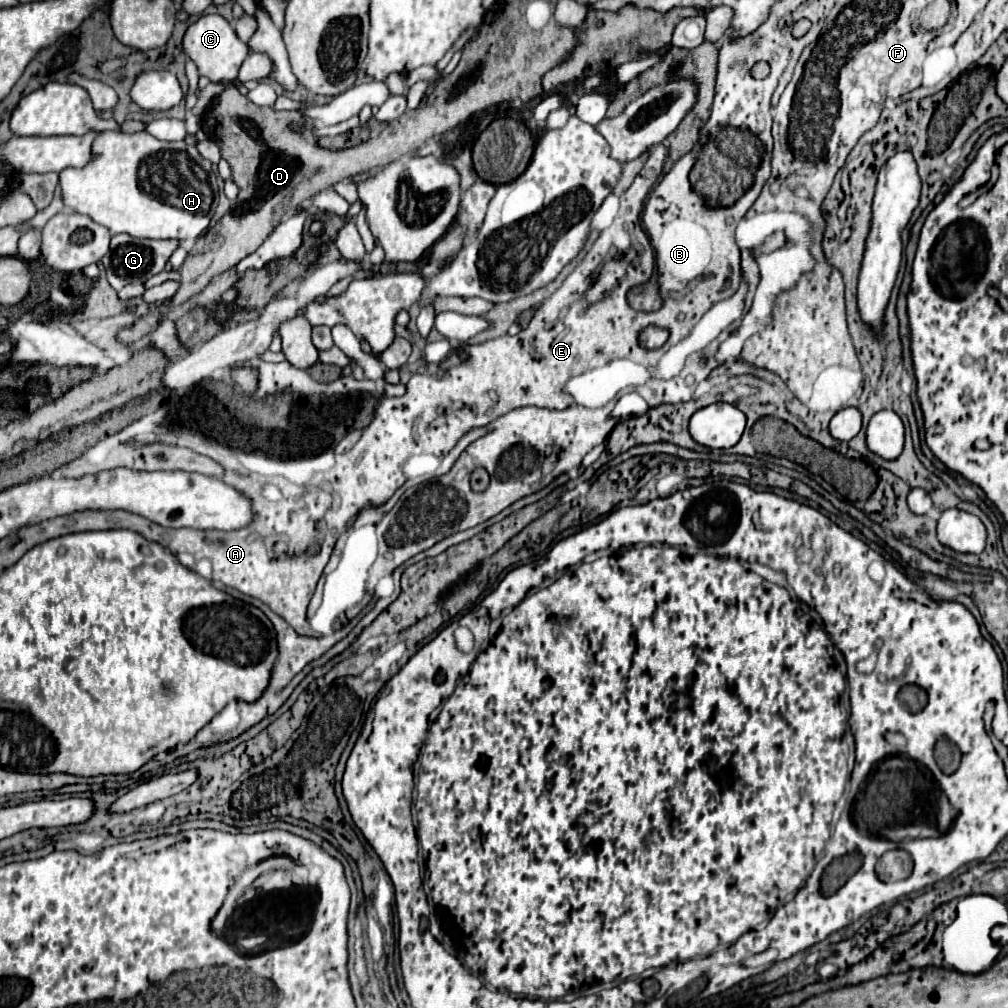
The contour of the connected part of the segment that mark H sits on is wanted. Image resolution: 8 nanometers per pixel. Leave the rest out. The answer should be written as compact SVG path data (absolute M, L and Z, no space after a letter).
M104 130L96 132L92 154L94 158L86 166L66 168L60 172L62 202L70 210L90 216L94 222L106 226L112 234L130 234L134 238L176 238L184 242L196 240L208 228L218 204L218 184L212 164L198 154L196 146L188 146L186 142L162 142L146 130L134 134Z

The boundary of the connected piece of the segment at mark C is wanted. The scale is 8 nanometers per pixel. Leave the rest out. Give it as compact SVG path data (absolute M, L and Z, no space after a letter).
M218 14L200 16L194 24L190 24L184 38L182 38L182 48L184 48L186 56L196 64L198 74L210 78L210 82L232 82L232 80L236 80L240 66L250 52L246 42L242 42L236 36L230 22Z

